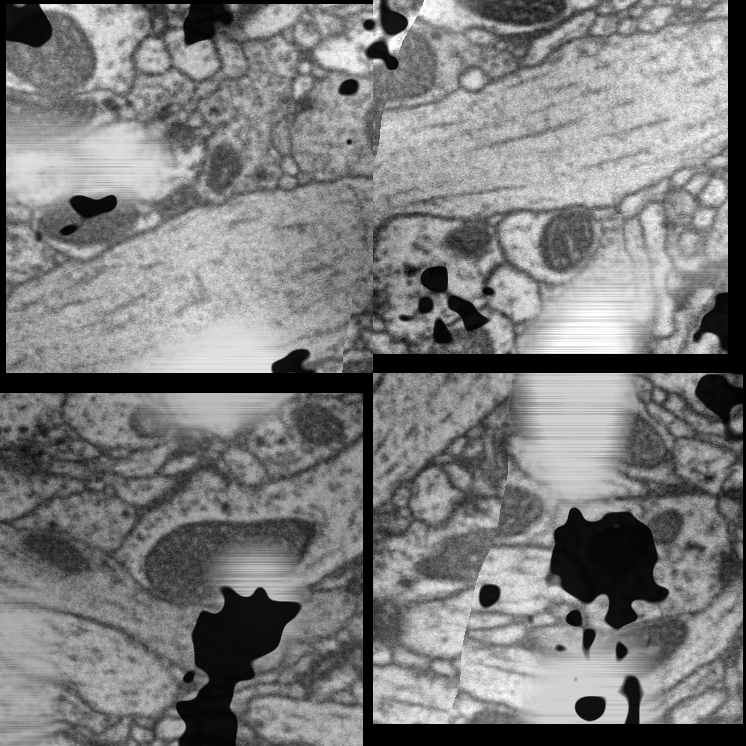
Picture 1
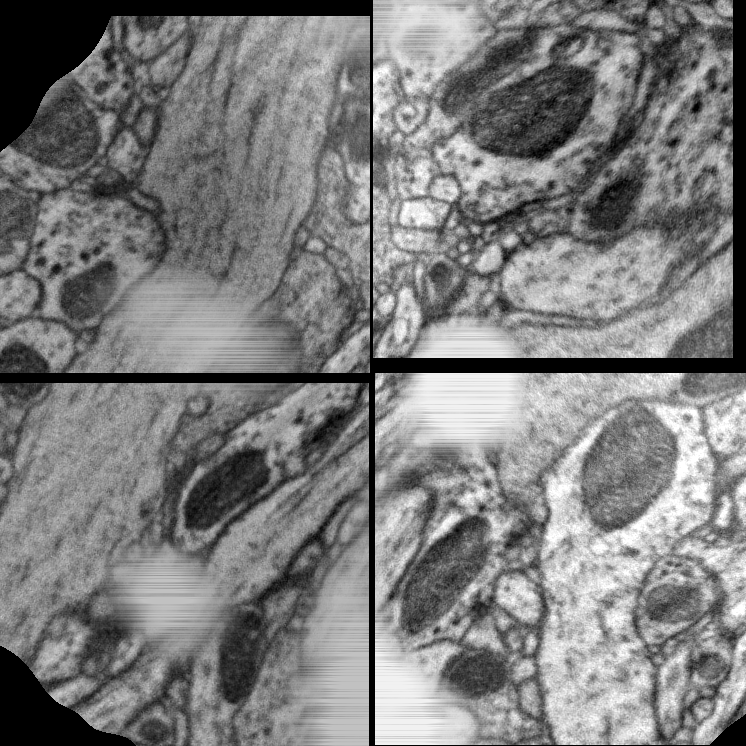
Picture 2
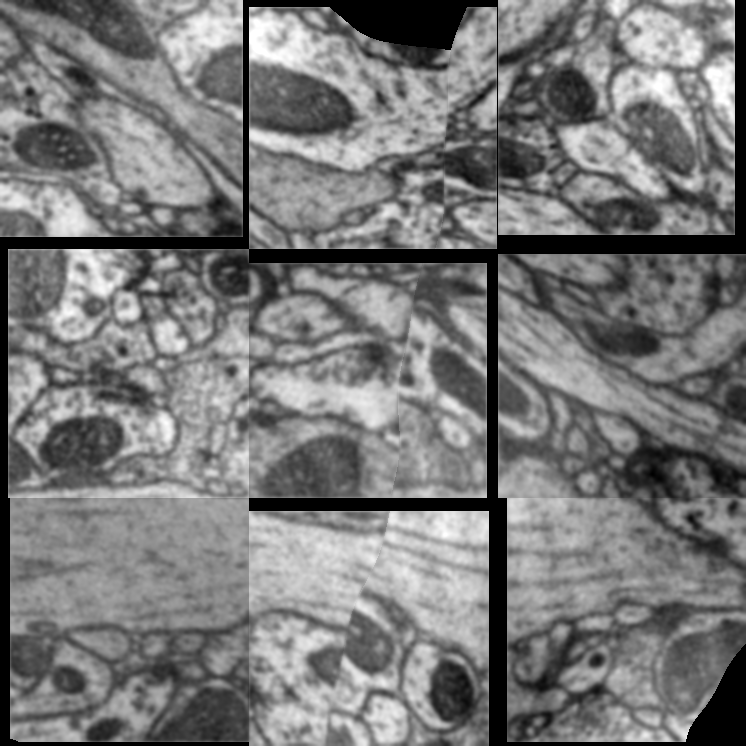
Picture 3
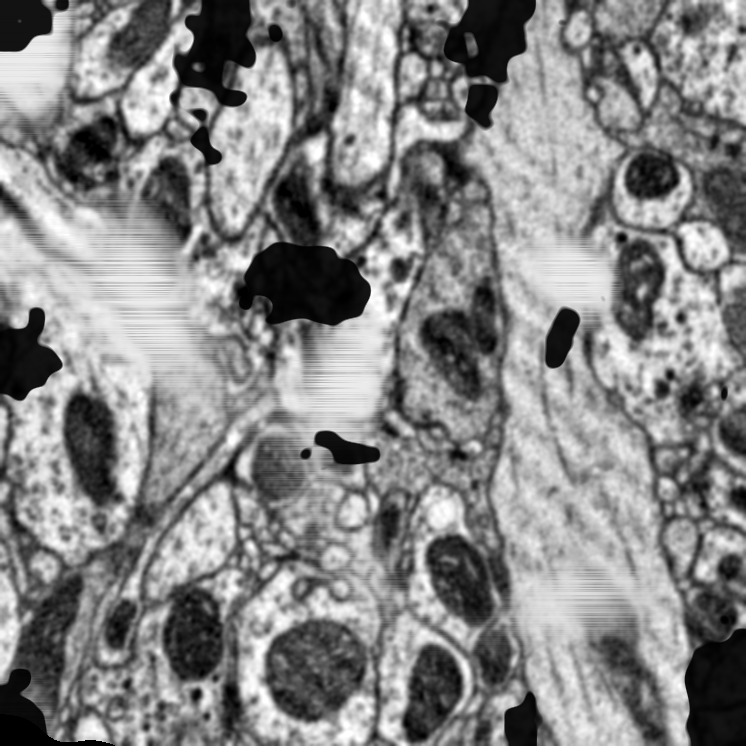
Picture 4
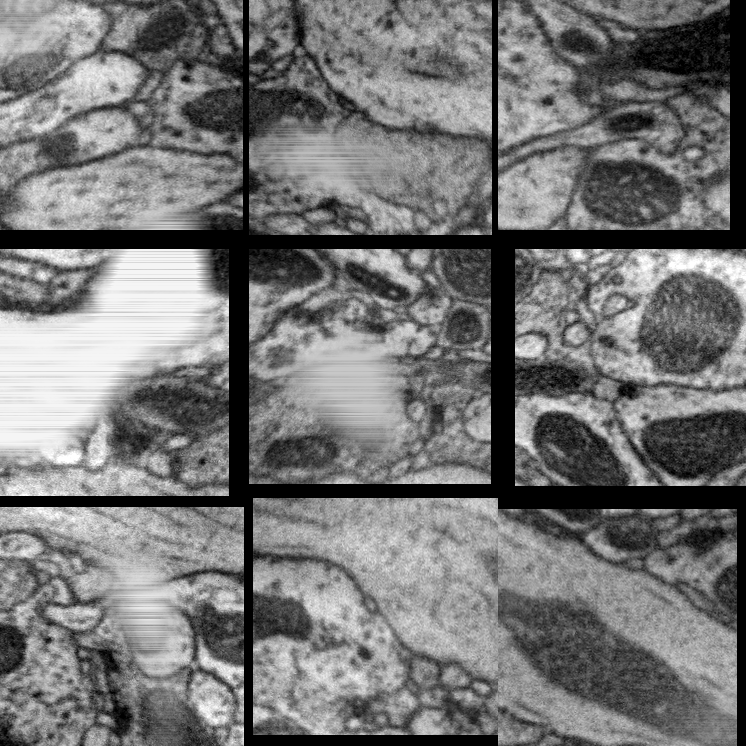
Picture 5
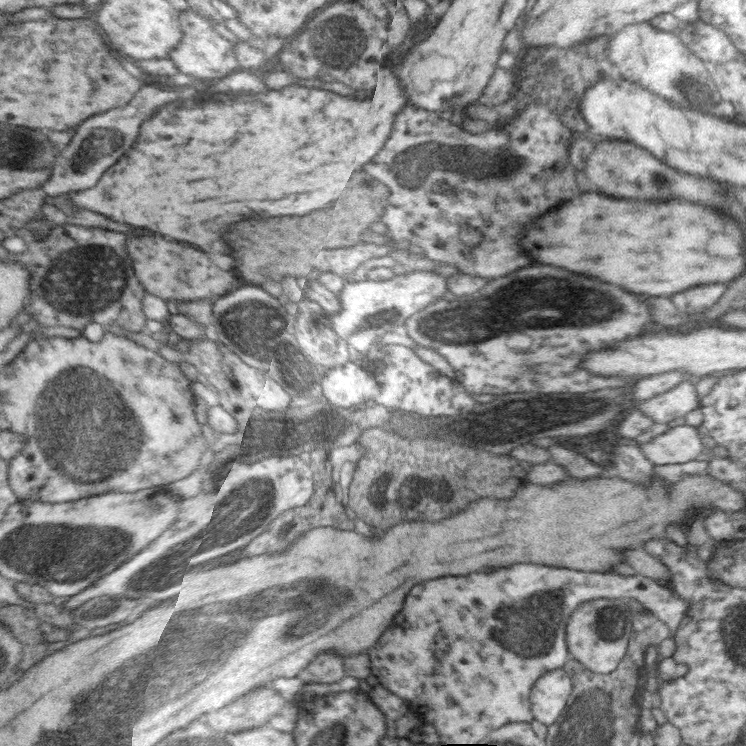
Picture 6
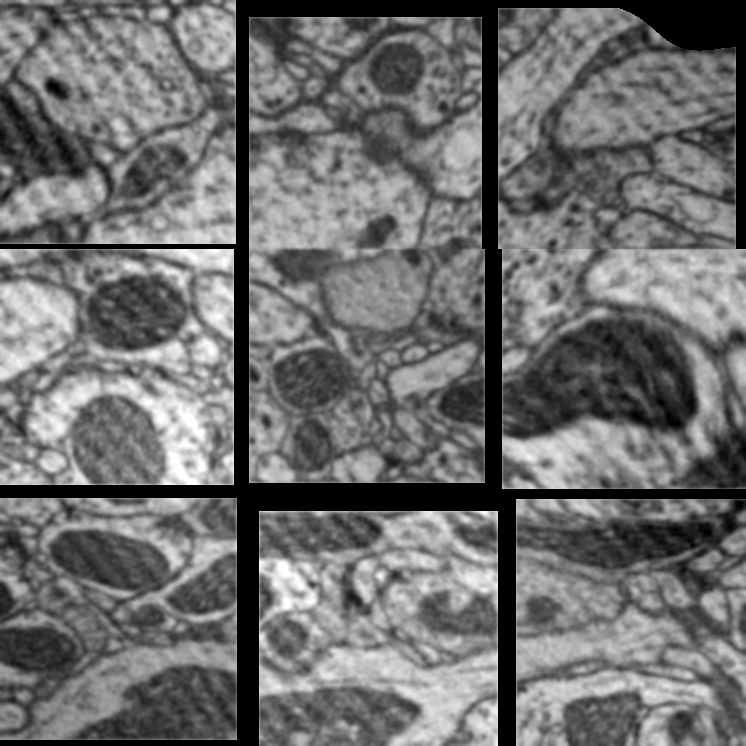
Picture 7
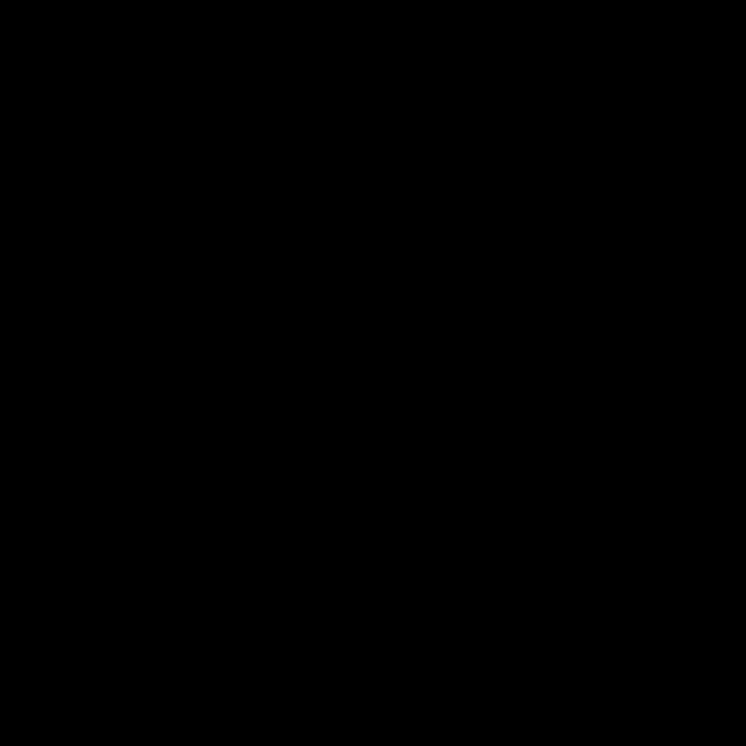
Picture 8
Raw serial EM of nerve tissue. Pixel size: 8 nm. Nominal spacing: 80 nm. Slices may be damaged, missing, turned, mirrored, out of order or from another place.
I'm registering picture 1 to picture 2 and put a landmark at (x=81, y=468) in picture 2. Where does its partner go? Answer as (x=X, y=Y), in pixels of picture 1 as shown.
(x=601, y=127)

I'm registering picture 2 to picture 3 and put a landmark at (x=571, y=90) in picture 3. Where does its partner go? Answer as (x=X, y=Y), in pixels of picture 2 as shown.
(x=479, y=674)

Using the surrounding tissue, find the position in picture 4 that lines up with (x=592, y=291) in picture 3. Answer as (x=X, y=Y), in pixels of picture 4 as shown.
(x=291, y=93)

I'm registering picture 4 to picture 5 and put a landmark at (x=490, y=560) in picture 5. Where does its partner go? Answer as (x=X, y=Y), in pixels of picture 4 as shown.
(x=565, y=515)

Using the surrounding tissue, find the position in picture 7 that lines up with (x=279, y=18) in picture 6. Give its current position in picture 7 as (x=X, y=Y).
(x=336, y=49)

